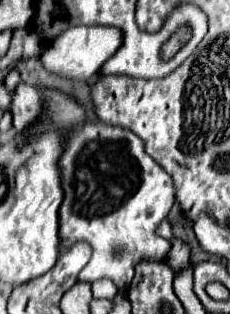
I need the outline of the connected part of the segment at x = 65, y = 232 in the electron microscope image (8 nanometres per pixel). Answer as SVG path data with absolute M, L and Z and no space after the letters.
M81 123L67 131L65 149L57 161L61 171L61 189L63 201L59 207L59 237L63 247L71 247L77 241L91 245L93 255L89 263L81 269L77 281L93 283L97 279L111 279L121 293L129 289L129 283L135 275L135 267L141 261L161 261L165 259L171 243L155 235L157 225L169 215L175 203L175 187L171 175L165 173L159 163L155 163L143 151L143 141L125 127L113 127L107 123Z

